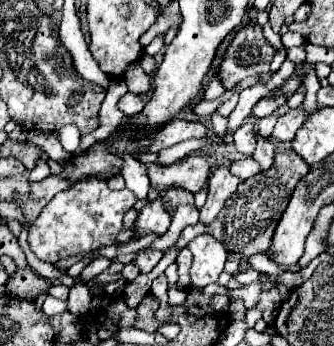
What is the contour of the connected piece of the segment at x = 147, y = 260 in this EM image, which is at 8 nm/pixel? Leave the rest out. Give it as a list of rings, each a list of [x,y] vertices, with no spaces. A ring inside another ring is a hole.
[[[143,248],[131,264],[135,264],[141,272],[151,272],[155,268],[155,264],[161,260],[161,256],[163,256],[163,252],[159,252],[159,250]]]

